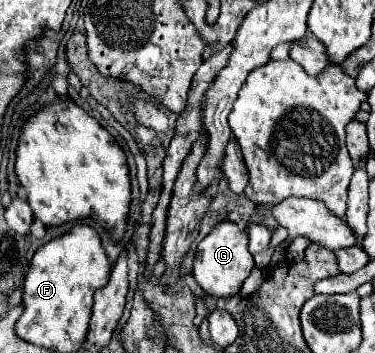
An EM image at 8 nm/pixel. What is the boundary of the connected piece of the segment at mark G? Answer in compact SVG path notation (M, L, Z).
M218 222L210 230L210 234L198 244L192 274L206 294L216 298L228 298L240 292L242 282L250 276L252 268L254 268L254 258L248 252L248 234L240 230L234 222Z

